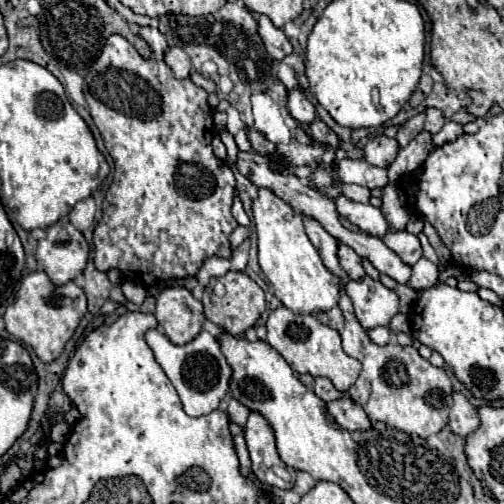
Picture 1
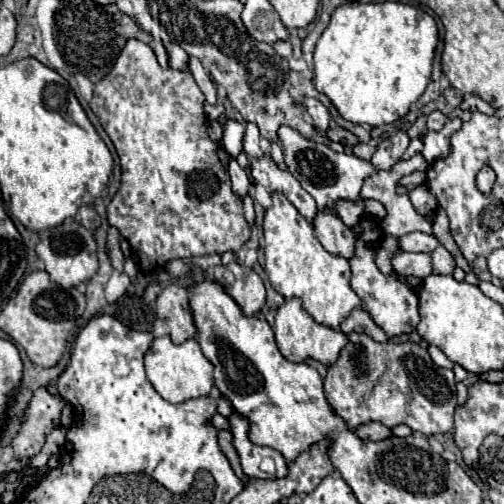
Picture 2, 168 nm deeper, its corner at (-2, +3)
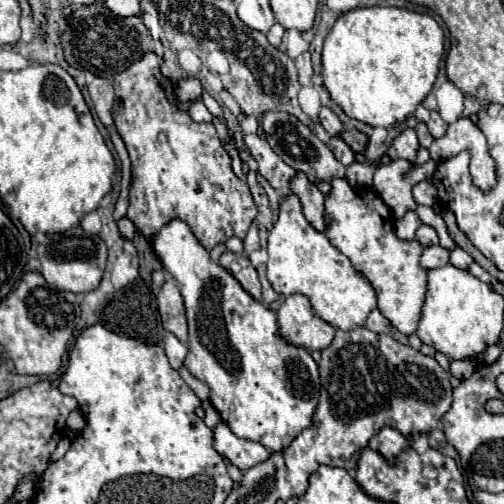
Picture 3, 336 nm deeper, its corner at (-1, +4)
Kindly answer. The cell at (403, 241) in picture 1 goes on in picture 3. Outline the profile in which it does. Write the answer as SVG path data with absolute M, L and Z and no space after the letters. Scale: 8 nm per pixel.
M419 227L419 229L417 229L417 241L419 241L423 247L429 247L429 245L439 243L439 241L435 241L435 229L431 229L431 227Z

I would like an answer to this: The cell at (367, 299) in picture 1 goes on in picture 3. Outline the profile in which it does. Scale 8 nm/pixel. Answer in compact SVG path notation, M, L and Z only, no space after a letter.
M335 179L333 191L325 201L325 213L331 219L327 229L329 241L351 259L357 273L361 273L377 295L377 309L403 335L417 329L421 305L427 291L427 273L419 267L423 247L417 241L399 241L395 237L395 217L389 207L369 187L355 189L347 179Z

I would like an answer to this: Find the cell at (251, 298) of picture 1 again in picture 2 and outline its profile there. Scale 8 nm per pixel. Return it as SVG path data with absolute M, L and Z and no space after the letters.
M230 262L226 266L216 266L212 272L214 272L214 280L218 282L224 276L224 272L232 272L236 282L228 288L230 296L238 302L238 306L246 316L254 316L260 312L260 308L266 302L266 290L262 278L252 268L246 268L238 262Z

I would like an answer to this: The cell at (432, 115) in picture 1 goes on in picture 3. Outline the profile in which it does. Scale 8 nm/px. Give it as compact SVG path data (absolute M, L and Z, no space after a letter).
M431 111L431 119L427 121L427 127L429 127L429 133L437 139L437 137L443 137L443 135L445 135L447 123L439 117L439 113L437 113L437 111Z

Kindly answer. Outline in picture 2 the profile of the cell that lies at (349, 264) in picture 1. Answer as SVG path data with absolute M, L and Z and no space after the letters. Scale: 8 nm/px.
M330 208L318 210L318 216L314 216L314 236L328 252L344 258L354 256L354 236L350 228L330 212Z

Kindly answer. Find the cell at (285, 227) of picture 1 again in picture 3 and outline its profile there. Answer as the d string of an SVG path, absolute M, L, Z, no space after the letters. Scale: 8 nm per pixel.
M293 193L281 197L279 215L269 231L267 243L267 279L279 295L305 295L313 313L341 331L361 327L369 311L375 309L377 297L367 279L353 269L351 261L337 251L323 233L305 221L299 199Z

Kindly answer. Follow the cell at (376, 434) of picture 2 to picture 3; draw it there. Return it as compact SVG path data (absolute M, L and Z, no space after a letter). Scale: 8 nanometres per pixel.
M383 427L377 435L371 437L369 441L369 447L371 449L377 449L381 451L381 455L389 461L393 461L393 457L397 457L405 447L407 447L407 439L405 435L401 435L397 429L391 429L391 427Z

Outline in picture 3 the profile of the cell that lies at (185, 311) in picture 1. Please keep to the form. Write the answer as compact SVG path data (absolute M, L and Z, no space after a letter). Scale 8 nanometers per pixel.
M169 279L161 287L157 295L157 307L159 315L163 321L163 327L171 331L179 341L187 341L187 319L185 319L185 307L183 307L183 297L179 291L179 285Z

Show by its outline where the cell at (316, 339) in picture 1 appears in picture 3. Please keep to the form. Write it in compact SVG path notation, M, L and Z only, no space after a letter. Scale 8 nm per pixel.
M305 295L285 297L281 309L277 311L277 325L279 335L287 343L307 351L323 351L335 337L335 329L311 311Z

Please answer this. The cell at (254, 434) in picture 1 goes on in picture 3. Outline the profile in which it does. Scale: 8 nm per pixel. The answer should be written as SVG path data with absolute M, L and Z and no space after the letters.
M219 423L213 433L215 433L215 437L213 437L215 449L225 459L229 459L235 467L239 467L241 471L247 471L247 469L251 469L251 467L269 459L269 451L261 443L237 437L227 427L227 423Z

